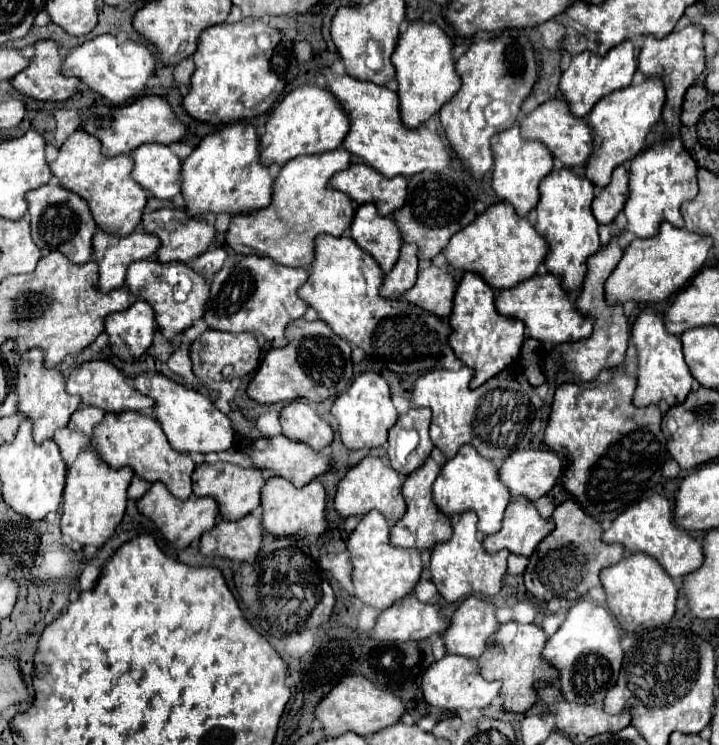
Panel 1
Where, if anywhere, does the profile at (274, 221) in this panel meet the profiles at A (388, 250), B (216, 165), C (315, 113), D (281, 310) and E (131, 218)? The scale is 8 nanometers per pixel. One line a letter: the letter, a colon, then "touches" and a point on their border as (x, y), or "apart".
A: touches (351, 222)
B: touches (260, 207)
C: touches (311, 153)
D: touches (275, 261)
E: apart

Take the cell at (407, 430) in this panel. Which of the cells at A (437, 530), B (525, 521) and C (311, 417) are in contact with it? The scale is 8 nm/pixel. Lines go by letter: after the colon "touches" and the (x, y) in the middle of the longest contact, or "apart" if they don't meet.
A: touches (417, 468)
B: apart
C: apart

